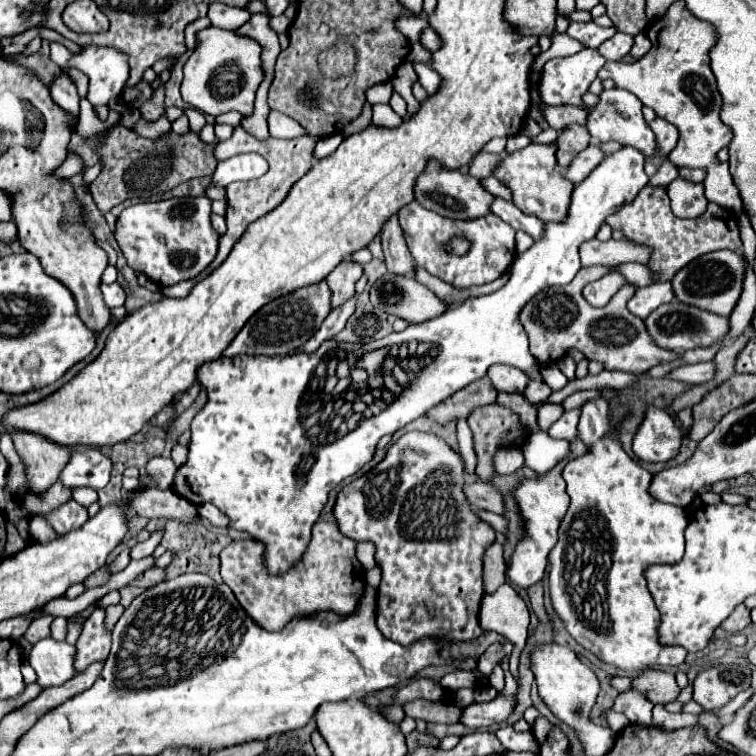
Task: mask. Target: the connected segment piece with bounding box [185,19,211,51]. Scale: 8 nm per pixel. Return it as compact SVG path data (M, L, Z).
M197 19L195 23L191 23L191 25L185 27L185 43L187 43L187 49L189 49L189 51L193 51L195 45L197 45L197 33L199 33L201 29L209 27L209 25L211 25L211 23L207 23L207 19Z

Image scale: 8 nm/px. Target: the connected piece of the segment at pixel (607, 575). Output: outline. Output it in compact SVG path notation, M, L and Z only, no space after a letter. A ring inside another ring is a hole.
M593 399L593 401L587 401L583 405L583 417L579 421L579 437L591 447L589 453L585 453L583 457L579 459L573 459L571 463L567 463L567 467L563 469L563 479L567 481L567 493L571 497L571 505L567 509L567 515L565 519L561 521L561 527L559 527L559 541L555 545L555 549L551 551L549 555L549 595L551 595L551 603L553 603L553 609L555 613L559 615L559 619L563 621L567 633L587 651L591 651L593 655L597 655L601 661L609 663L609 665L615 665L623 671L629 671L629 673L641 673L645 669L653 669L655 665L661 665L661 667L677 667L685 661L685 655L687 651L683 651L683 647L659 647L659 643L655 643L655 627L659 627L659 611L655 611L655 603L647 591L647 581L643 579L643 571L653 565L653 563L675 563L677 559L683 557L685 553L685 537L683 537L683 531L689 523L689 517L687 517L687 511L683 507L671 507L669 503L655 503L653 499L647 499L647 483L651 483L651 473L647 469L643 469L641 465L637 465L623 449L621 449L621 443L617 441L617 437L611 433L611 427L609 427L609 419L605 421L605 415L609 415L609 403L605 399Z

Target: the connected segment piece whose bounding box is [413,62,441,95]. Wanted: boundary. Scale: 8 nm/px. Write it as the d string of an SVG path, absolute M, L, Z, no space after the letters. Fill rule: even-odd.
M414 62L413 67L418 75L421 85L425 88L425 90L430 95L436 93L441 86L441 77L439 77L439 74L433 71L433 69L426 64Z

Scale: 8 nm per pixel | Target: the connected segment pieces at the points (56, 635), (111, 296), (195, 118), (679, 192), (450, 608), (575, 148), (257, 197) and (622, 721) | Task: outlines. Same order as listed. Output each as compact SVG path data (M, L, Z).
M55 617L51 623L51 637L57 641L63 641L67 635L67 619L65 617Z
M118 282L112 284L101 283L101 291L103 291L105 305L109 309L115 309L125 303L125 291L123 291L122 286Z
M189 107L189 109L185 111L185 115L187 115L187 119L189 119L191 131L199 133L199 129L205 125L205 117L203 117L203 113L201 113L201 111L197 111L197 109L193 109L193 107Z
M677 177L667 185L667 195L671 199L671 209L677 217L699 217L707 207L703 183L693 183Z
M405 433L387 451L387 457L363 477L345 485L335 503L335 519L343 535L355 541L373 541L377 545L375 559L383 567L379 585L377 627L379 631L401 645L407 645L425 635L443 635L445 643L469 641L483 633L479 625L479 603L483 597L483 551L495 539L491 525L483 523L463 499L463 463L459 455L437 435Z
M571 125L563 131L559 131L559 137L555 141L555 155L557 155L557 163L559 167L567 167L567 163L571 163L571 159L581 153L587 145L589 145L589 133L583 125Z
M239 125L239 127L235 127L231 139L215 145L217 161L229 159L229 157L233 157L233 153L257 151L259 155L263 155L269 161L269 171L263 177L259 177L257 181L239 181L239 183L231 183L227 187L227 213L225 213L227 231L225 231L225 235L219 237L219 251L217 251L217 257L213 261L213 267L219 267L227 259L229 251L233 249L237 239L243 235L247 225L253 223L255 219L259 219L261 215L265 215L267 211L271 211L273 207L277 207L287 197L291 183L299 181L301 175L313 167L311 151L313 151L315 143L317 143L317 139L311 135L303 135L303 137L295 137L295 139L273 139L273 137L269 137L269 139L259 141Z
M613 709L605 711L605 717L607 717L607 721L609 721L609 727L611 727L615 733L623 731L623 729L629 725L629 719L627 719L623 713L615 713Z

